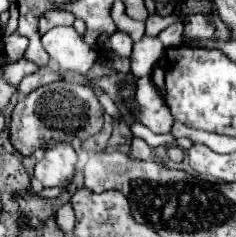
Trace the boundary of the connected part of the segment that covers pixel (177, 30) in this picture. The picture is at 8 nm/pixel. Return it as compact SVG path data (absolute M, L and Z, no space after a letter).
M182 22L180 24L172 24L166 30L160 32L160 40L164 46L180 46L182 40Z

